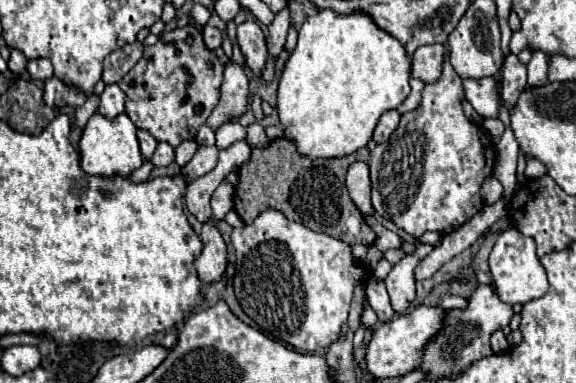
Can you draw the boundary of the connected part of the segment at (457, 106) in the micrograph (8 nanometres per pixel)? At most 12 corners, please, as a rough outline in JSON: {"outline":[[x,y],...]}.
{"outline":[[441,78],[371,150],[373,208],[413,238],[483,208],[495,146]]}

